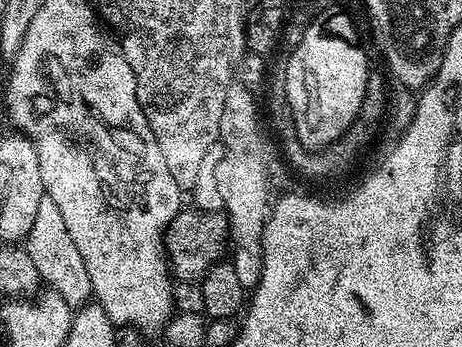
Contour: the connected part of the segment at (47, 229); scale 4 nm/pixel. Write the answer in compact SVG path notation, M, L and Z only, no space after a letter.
M46 196L37 208L37 217L33 220L33 228L29 228L25 239L25 248L29 252L29 260L33 260L40 279L47 282L54 293L65 300L72 308L88 305L92 301L91 281L85 268L85 260L79 258L77 244L73 244L73 236L69 236L69 228L65 228L65 219L61 216L61 208L53 204Z

